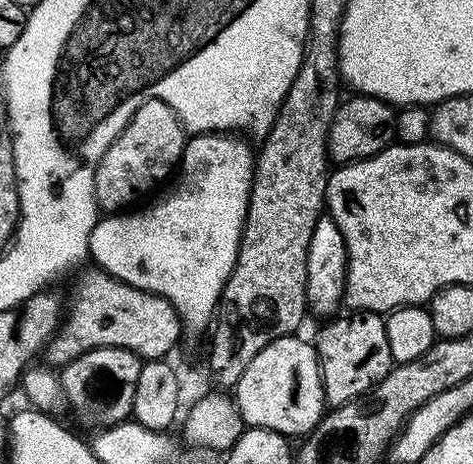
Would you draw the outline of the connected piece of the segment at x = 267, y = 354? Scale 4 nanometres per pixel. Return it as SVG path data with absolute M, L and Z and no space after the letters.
M297 330L280 332L275 338L267 338L259 350L255 350L239 373L241 398L245 413L253 424L270 428L286 438L303 434L314 428L328 414L331 397L325 367L321 361L320 347L312 344Z

